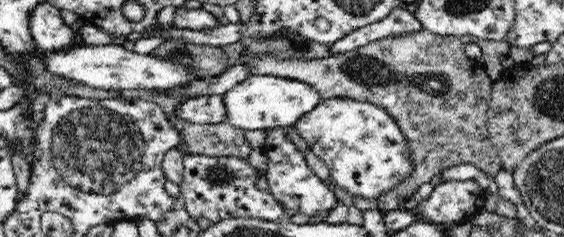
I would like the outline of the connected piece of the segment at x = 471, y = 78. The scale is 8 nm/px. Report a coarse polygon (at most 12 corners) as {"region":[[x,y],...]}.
{"region":[[454,35],[387,36],[319,59],[243,50],[251,75],[393,116],[414,160],[376,199],[444,169],[502,169],[494,81]]}

